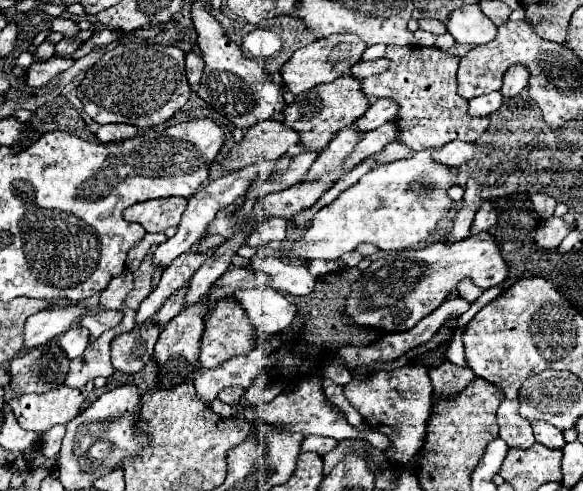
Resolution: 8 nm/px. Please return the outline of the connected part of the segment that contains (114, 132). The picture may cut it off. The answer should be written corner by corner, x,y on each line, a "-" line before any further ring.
106,124
100,126
100,130
96,132
96,138
100,142
116,142
116,140
128,140
132,136
136,136
140,130
136,126
126,126
126,124

